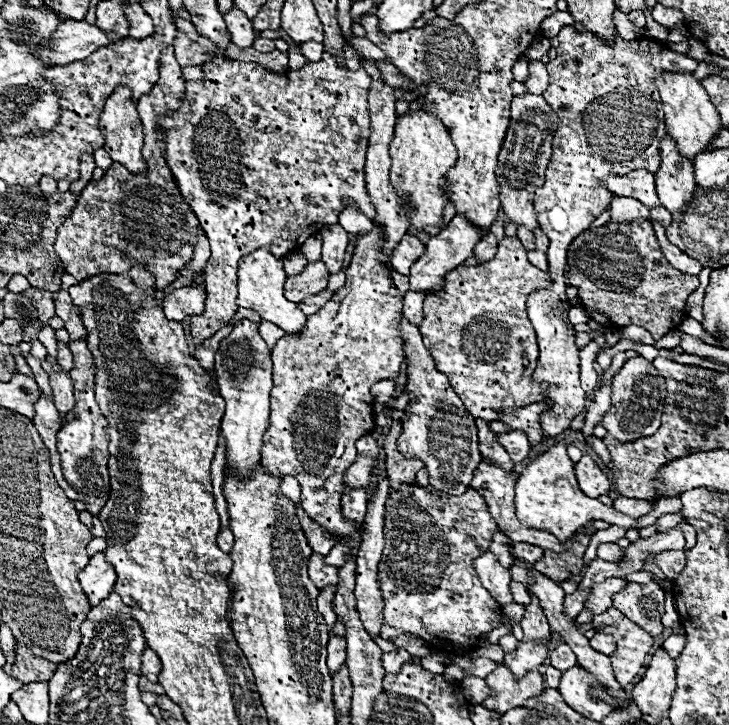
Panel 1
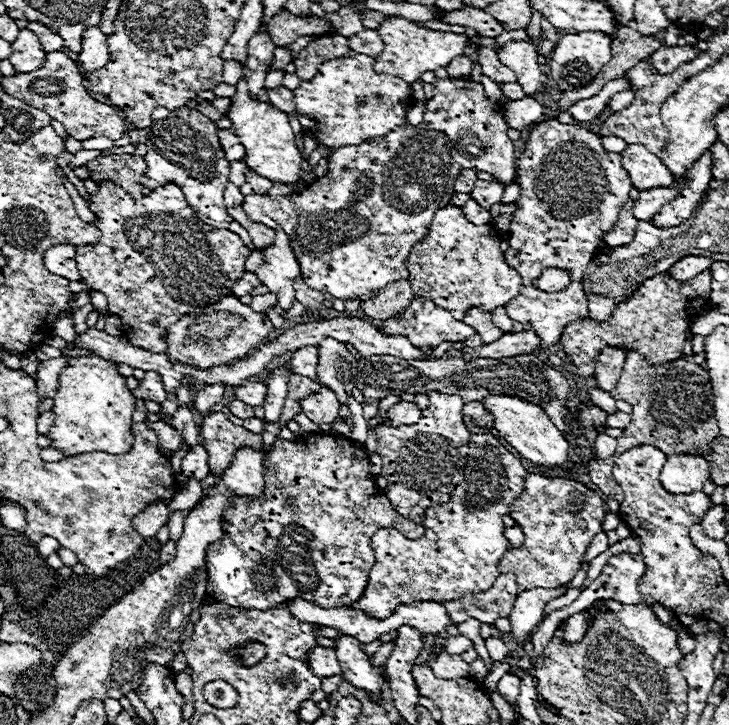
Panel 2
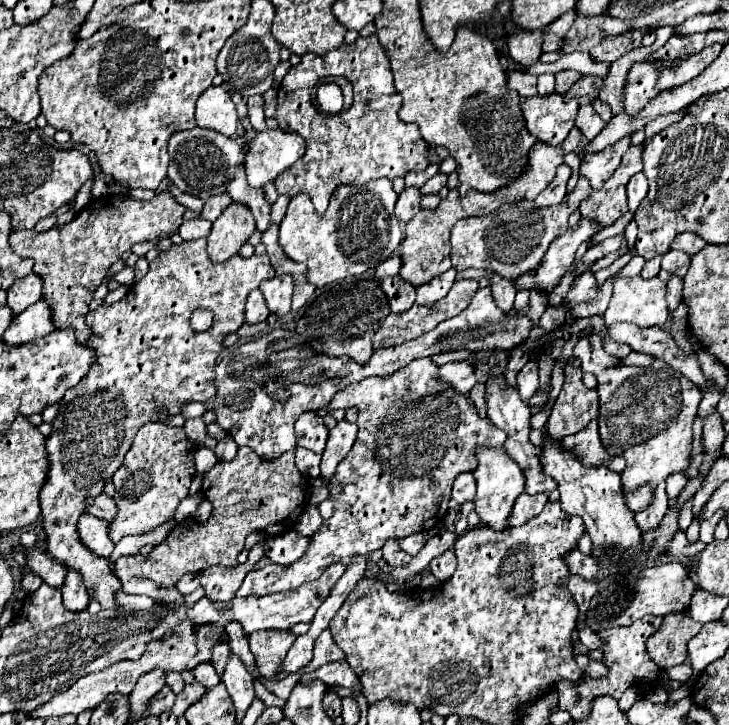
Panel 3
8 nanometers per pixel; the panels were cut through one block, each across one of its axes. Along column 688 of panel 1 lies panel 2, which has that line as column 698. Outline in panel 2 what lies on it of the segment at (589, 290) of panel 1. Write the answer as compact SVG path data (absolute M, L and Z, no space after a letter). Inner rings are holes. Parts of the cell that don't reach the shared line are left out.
M710 270L702 272L700 276L688 282L676 282L666 278L664 274L644 280L644 284L640 284L640 288L624 304L618 304L614 308L608 320L596 322L592 318L584 318L564 328L558 344L560 350L566 354L566 362L574 366L576 374L590 376L594 372L594 358L604 346L624 346L628 350L638 350L650 364L662 364L680 358L686 342L686 332L694 320L688 308L690 298L700 294L708 298L710 282Z

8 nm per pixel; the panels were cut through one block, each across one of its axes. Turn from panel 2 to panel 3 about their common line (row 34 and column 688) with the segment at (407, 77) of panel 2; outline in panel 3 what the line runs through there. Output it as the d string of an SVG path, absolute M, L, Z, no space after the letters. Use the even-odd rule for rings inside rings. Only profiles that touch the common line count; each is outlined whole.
M588 336L576 344L574 356L580 358L582 370L592 372L598 380L600 438L610 454L626 458L626 470L620 474L626 492L644 484L656 488L670 474L690 466L692 424L702 400L702 392L690 380L662 360L654 360L650 366L596 366L590 362Z

